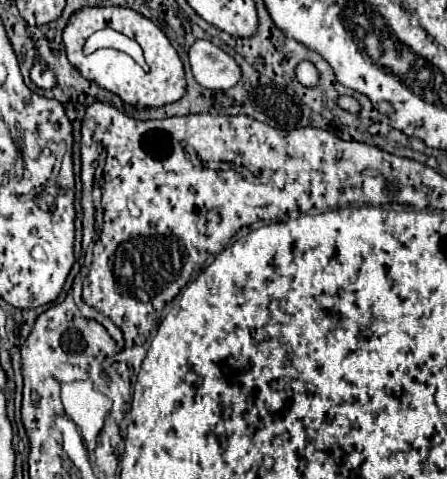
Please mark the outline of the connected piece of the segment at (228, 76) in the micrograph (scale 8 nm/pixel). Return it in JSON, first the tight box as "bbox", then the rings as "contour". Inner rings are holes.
{"bbox":[188,39,242,91],"contour":[[[196,39],[188,51],[188,57],[194,79],[206,89],[226,91],[234,87],[242,77],[234,57],[210,41]]]}

